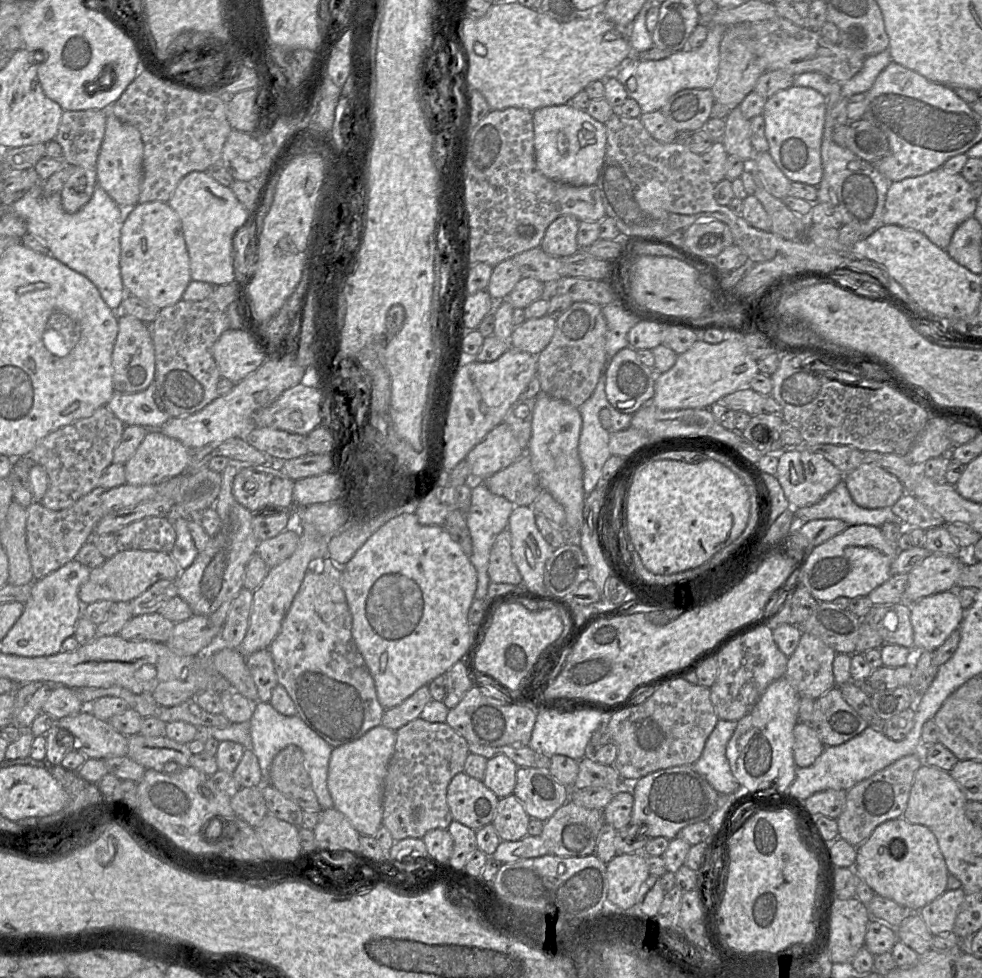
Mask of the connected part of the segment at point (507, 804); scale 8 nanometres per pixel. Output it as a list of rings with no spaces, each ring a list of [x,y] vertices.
[[[511,794],[499,799],[491,824],[501,840],[517,841],[528,835],[529,820],[523,804]]]

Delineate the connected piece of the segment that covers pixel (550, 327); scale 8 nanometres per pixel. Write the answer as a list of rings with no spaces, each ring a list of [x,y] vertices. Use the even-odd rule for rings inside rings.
[[[545,315],[526,319],[515,327],[510,337],[510,347],[538,355],[550,343],[555,332],[556,319]]]

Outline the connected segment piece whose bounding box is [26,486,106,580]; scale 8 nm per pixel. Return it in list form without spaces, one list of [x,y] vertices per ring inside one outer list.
[[[97,486],[72,506],[58,511],[34,501],[26,508],[26,543],[35,580],[42,579],[75,559],[80,548],[90,541],[96,524],[102,518],[101,497],[105,491]]]

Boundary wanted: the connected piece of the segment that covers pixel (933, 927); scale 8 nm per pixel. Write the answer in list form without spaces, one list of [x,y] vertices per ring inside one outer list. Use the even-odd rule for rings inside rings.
[[[962,887],[956,890],[946,890],[919,911],[933,936],[953,930],[958,909],[964,899],[965,892]]]

